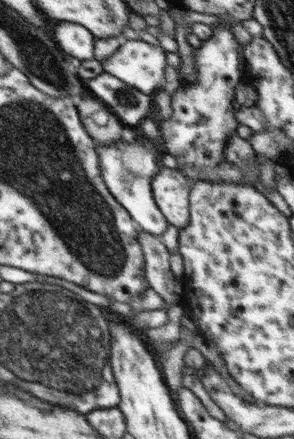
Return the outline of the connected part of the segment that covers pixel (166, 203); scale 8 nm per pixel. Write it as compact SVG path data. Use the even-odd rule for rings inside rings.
M164 168L152 178L152 191L159 211L179 230L190 221L189 196L196 182L189 180L181 170Z

